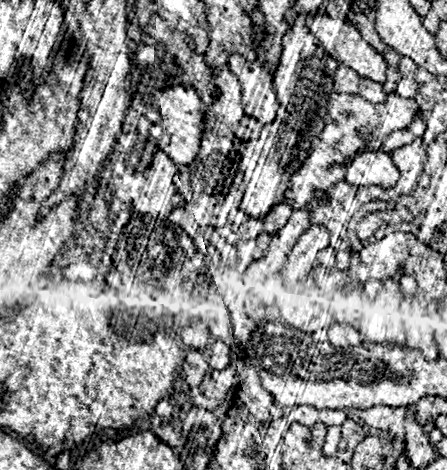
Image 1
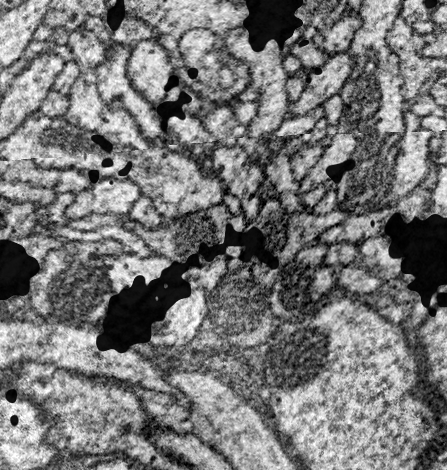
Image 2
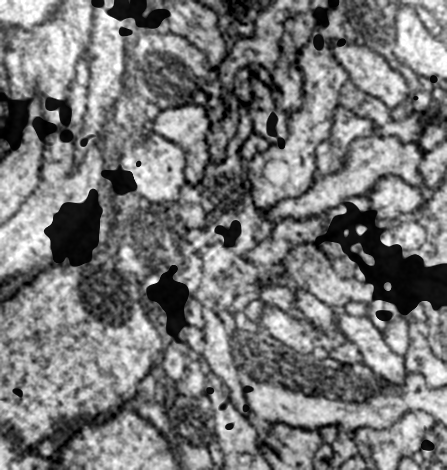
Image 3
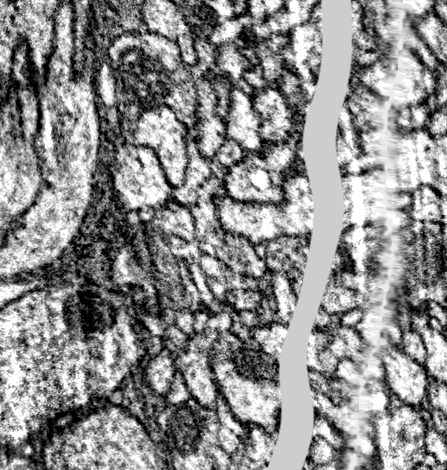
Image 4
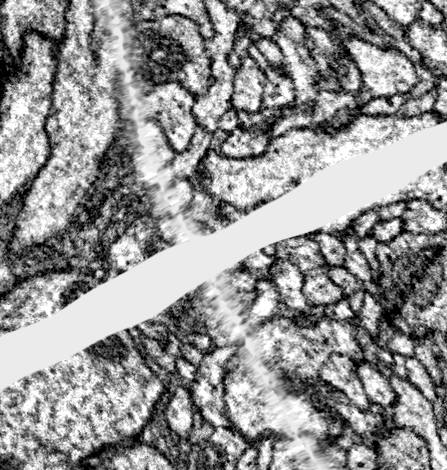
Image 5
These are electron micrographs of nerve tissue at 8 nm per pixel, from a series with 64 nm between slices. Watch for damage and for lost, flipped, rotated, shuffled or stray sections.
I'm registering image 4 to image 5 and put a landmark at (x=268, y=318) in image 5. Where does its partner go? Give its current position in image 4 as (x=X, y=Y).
(x=266, y=326)

